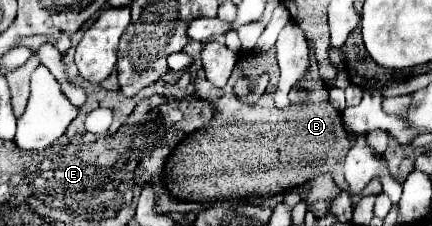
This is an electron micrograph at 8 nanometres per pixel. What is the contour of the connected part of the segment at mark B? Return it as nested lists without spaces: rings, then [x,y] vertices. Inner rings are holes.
[[[275,46],[263,54],[241,56],[223,89],[213,87],[207,81],[203,69],[197,71],[195,95],[199,99],[207,99],[213,105],[215,115],[211,125],[191,133],[167,159],[161,179],[171,197],[189,203],[268,197],[303,185],[321,173],[333,173],[335,183],[347,191],[343,161],[351,145],[341,123],[341,113],[329,105],[329,89],[320,78],[317,59],[311,46],[309,58],[309,73],[301,81],[301,86],[308,89],[309,97],[302,104],[296,101],[285,110],[277,109],[274,103],[280,75]],[[265,73],[269,76],[269,85],[257,103],[245,105],[233,95],[233,85],[238,79]]]

